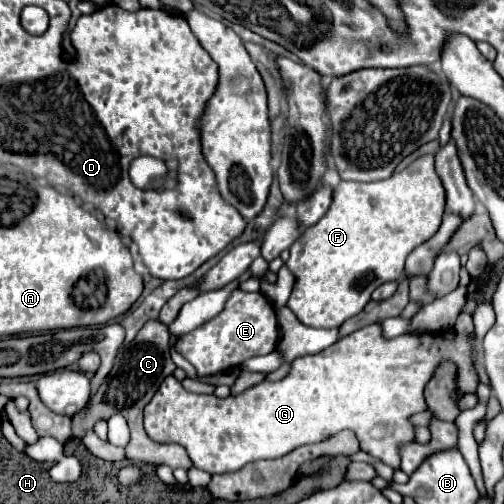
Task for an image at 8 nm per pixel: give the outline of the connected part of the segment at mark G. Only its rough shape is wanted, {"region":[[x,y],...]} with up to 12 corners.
{"region":[[379,324],[283,380],[191,394],[167,376],[153,442],[237,472],[345,428],[397,468],[441,360],[475,392],[469,336]]}

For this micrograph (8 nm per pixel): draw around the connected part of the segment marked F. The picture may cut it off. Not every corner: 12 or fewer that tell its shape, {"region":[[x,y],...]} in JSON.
{"region":[[433,154],[341,182],[287,306],[337,328],[441,226]]}

